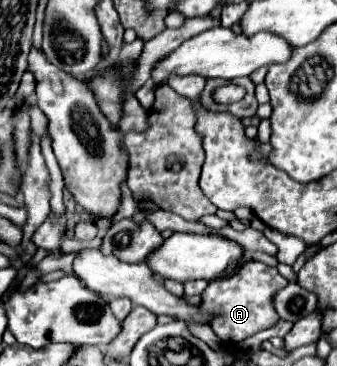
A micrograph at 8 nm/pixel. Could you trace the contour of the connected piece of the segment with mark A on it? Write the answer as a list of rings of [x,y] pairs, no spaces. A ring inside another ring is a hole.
[[[251,260],[251,262],[241,264],[231,276],[211,280],[207,290],[201,294],[199,308],[205,314],[215,314],[215,318],[211,318],[209,326],[213,328],[213,332],[221,338],[221,342],[225,346],[237,344],[261,330],[271,328],[279,320],[279,314],[275,314],[275,306],[271,304],[271,298],[287,284],[289,284],[289,280],[283,278],[277,272],[277,268]]]

